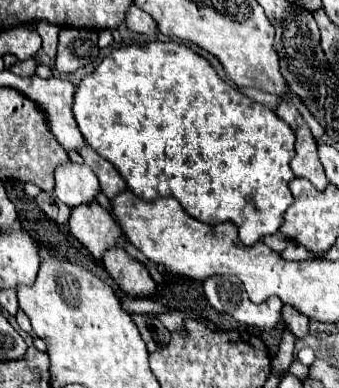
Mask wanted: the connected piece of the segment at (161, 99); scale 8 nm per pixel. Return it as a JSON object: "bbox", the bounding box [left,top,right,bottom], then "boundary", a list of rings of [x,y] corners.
{"bbox":[73,41,295,247],"boundary":[[[149,41],[147,45],[127,45],[127,47],[111,51],[97,65],[97,69],[93,73],[89,73],[79,83],[79,87],[75,91],[75,101],[73,101],[73,115],[75,115],[77,127],[83,133],[83,137],[87,139],[87,143],[91,143],[91,147],[95,147],[95,151],[101,157],[105,157],[109,163],[113,163],[117,167],[117,171],[125,179],[131,193],[135,193],[143,201],[153,201],[157,197],[175,197],[181,203],[181,207],[187,211],[187,215],[191,215],[193,219],[201,221],[201,223],[207,223],[207,225],[219,225],[219,223],[231,221],[237,227],[239,241],[247,247],[255,245],[265,235],[275,233],[283,223],[283,215],[285,215],[287,207],[293,203],[293,195],[289,191],[289,181],[295,177],[289,167],[289,161],[295,155],[293,129],[283,119],[279,119],[269,107],[247,99],[237,89],[233,89],[229,83],[225,83],[215,73],[215,69],[211,67],[211,63],[207,59],[199,57],[197,53],[193,53],[191,49],[187,49],[183,45],[177,45],[173,41]]]}

